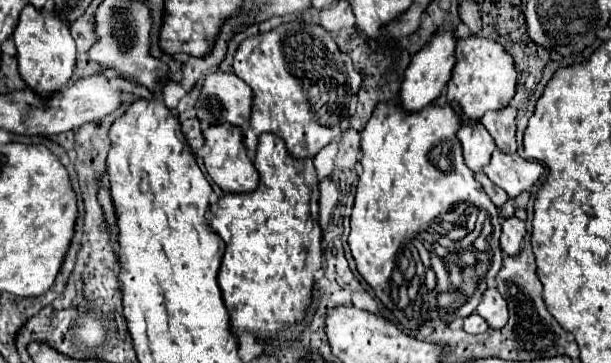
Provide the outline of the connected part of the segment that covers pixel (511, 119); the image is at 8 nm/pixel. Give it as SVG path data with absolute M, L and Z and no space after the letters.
M507 106L507 108L495 110L495 112L487 112L481 118L483 126L493 136L497 148L503 152L515 152L517 150L517 146L515 146L515 116L517 116L517 108Z

